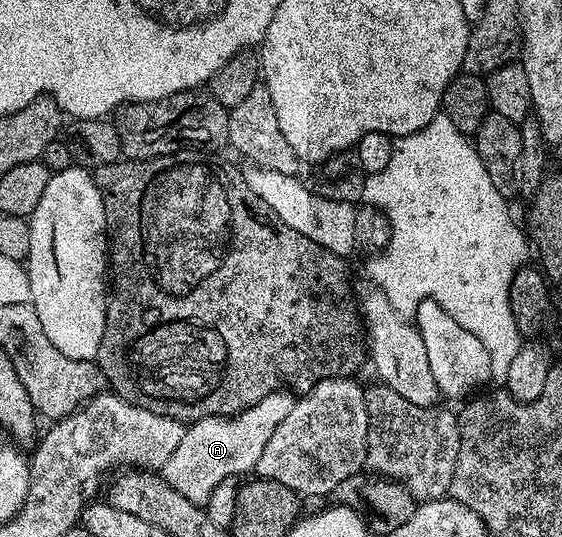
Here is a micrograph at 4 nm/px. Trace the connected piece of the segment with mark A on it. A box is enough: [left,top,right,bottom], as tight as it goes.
[161,390,296,507]

